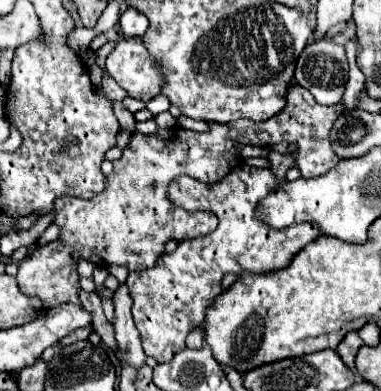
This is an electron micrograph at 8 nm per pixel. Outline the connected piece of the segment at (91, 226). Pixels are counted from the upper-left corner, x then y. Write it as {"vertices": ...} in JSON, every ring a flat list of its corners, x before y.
{"vertices":[[290,86,288,88,288,100,286,108,262,122,262,124,250,124,250,120,238,120,234,124,210,124,208,132,192,132,192,130,158,130,156,134,132,134,130,144,124,148,124,154,120,160,114,162,112,174,106,178,106,188,102,194,98,194,94,200,82,200,82,198,58,198,54,208,58,208,56,222,62,226,62,234,58,240,48,242,46,246,34,250,28,258,20,262,18,268,18,284,28,296,38,296,46,306,58,306,66,302,80,304,78,300,78,272,76,262,78,258,90,260,94,264,120,264,130,270,148,270,156,264,156,260,164,254,168,240,186,240,186,238,198,238,206,236,216,230,218,218,212,212,186,212,182,208,176,208,166,198,166,186,170,180,174,180,180,174,188,174,202,182,218,182,222,176,226,176,234,164,240,160,240,144,254,144,254,146,274,146,280,142,294,144,298,142,296,152,296,166,300,168,304,178,316,178,324,176,328,170,332,170,340,158,332,150,330,144,330,130,334,122,346,114,346,108,342,104,336,106,320,106,314,96,302,88,302,86]]}

